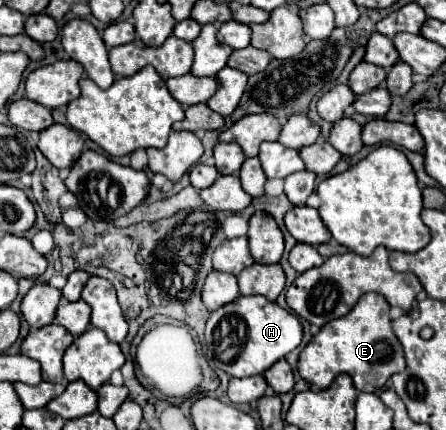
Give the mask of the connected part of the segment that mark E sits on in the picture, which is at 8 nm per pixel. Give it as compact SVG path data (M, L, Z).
M375 292L363 294L349 314L327 322L319 334L301 350L297 370L301 378L319 388L327 388L339 374L349 374L359 392L377 392L387 380L405 368L403 346L391 328L389 302Z

